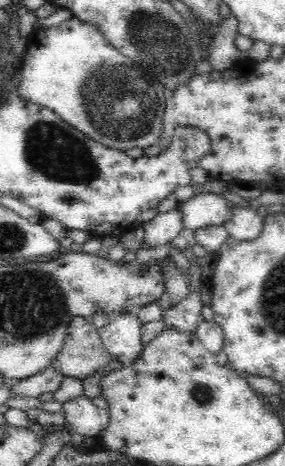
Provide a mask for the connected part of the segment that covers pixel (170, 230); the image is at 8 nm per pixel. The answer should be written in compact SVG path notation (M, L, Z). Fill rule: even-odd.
M174 208L170 211L159 212L153 219L143 224L144 239L142 247L156 247L171 243L183 229L183 214L181 209Z

